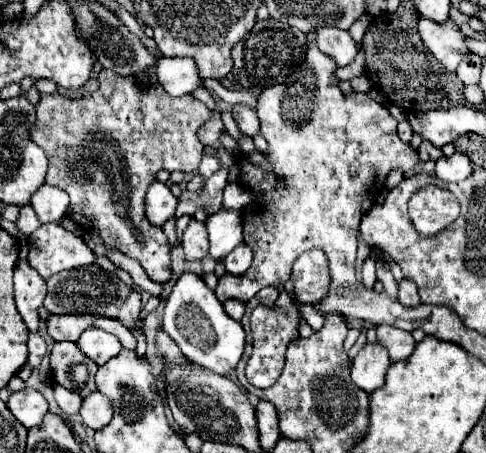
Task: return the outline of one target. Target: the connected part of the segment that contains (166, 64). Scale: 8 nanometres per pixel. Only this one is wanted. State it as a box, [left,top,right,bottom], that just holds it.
[155,56,201,96]

